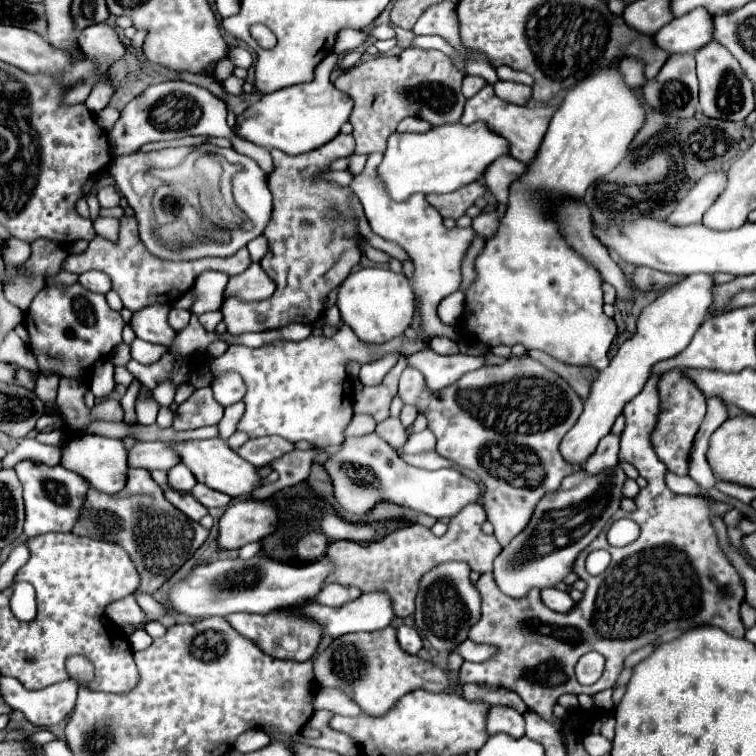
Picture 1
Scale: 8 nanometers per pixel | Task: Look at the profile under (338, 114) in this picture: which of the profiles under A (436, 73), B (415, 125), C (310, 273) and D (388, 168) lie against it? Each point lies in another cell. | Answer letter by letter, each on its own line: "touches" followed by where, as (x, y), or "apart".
A: touches (341, 91)
B: apart
C: touches (305, 151)
D: apart

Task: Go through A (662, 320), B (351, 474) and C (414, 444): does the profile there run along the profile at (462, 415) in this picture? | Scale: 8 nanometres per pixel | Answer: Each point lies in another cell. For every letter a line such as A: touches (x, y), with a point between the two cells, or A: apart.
A: touches (564, 435)
B: touches (482, 488)
C: touches (434, 435)

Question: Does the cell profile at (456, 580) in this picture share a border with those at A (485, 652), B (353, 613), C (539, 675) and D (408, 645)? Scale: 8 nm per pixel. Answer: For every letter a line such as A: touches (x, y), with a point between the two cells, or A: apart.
A: touches (460, 644)
B: apart
C: touches (480, 609)
D: touches (420, 635)

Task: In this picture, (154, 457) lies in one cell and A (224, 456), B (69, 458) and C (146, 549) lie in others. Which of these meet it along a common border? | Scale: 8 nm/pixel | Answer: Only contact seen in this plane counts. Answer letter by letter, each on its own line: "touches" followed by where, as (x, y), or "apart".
A: touches (173, 451)
B: touches (124, 459)
C: touches (140, 467)

